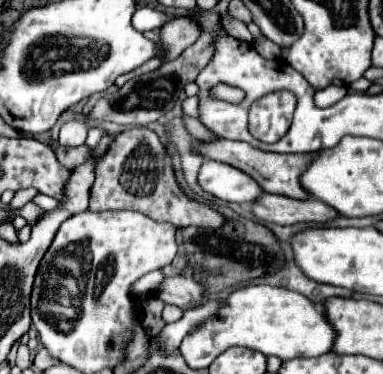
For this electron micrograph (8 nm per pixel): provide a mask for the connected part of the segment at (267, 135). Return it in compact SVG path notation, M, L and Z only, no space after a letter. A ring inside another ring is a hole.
M274 92L274 94L260 98L250 110L250 134L262 142L276 142L278 138L282 138L288 132L294 106L296 106L296 100L286 98L284 92Z

